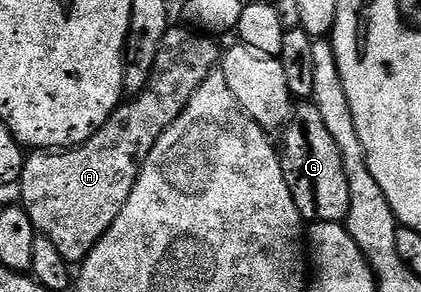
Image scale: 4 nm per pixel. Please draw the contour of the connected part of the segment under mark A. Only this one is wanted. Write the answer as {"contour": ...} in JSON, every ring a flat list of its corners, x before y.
{"contour":[[170,27,159,43,159,55,155,55,155,67,151,71,151,79,143,91,139,91,128,100,117,106,115,112,87,139,82,145,56,151,33,151,26,156,25,166,21,172,19,190,21,189,20,204,27,211,31,223,36,227,40,236,51,239,59,255,70,263,80,263,88,253,99,243,102,235,109,230,111,223,123,211,131,191,141,174,141,165,145,157,159,143,159,139,179,119,179,115,187,107,191,95,213,73,223,56,222,46,212,41,212,36,190,27]]}

